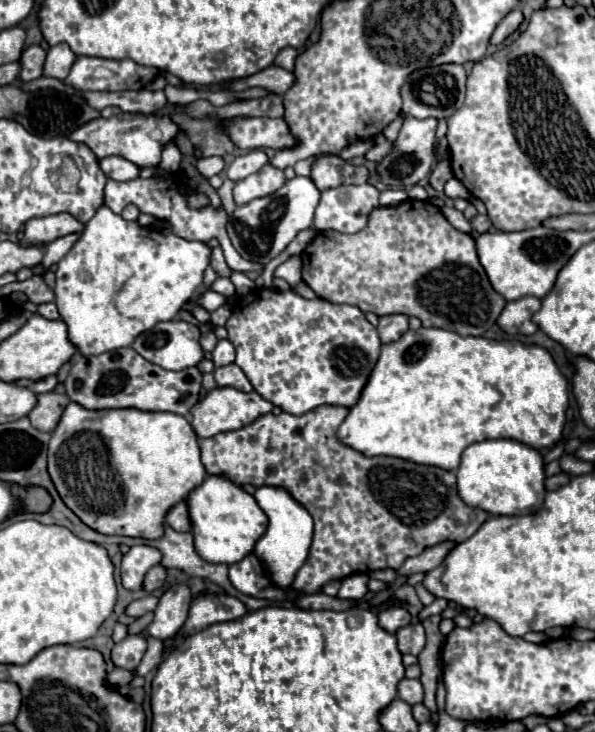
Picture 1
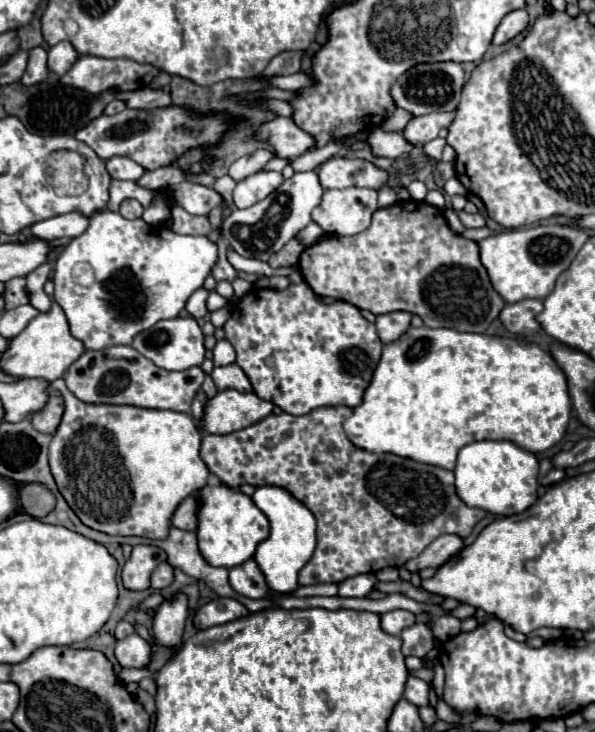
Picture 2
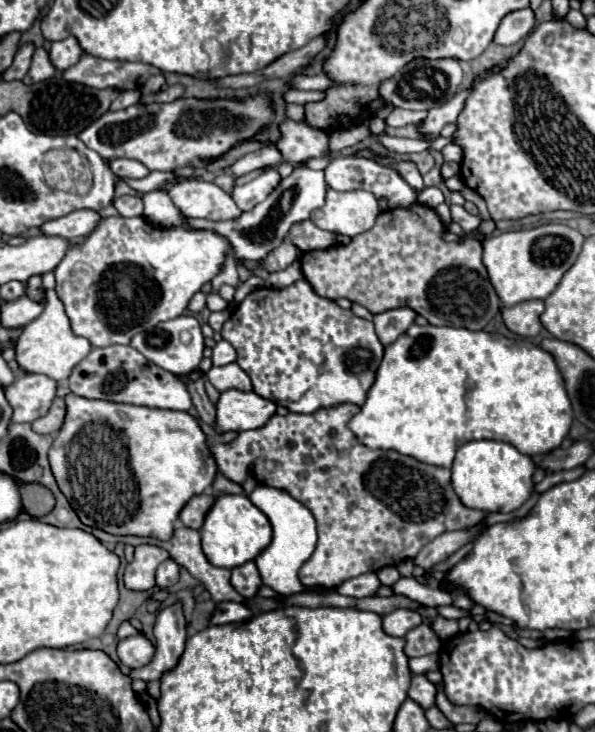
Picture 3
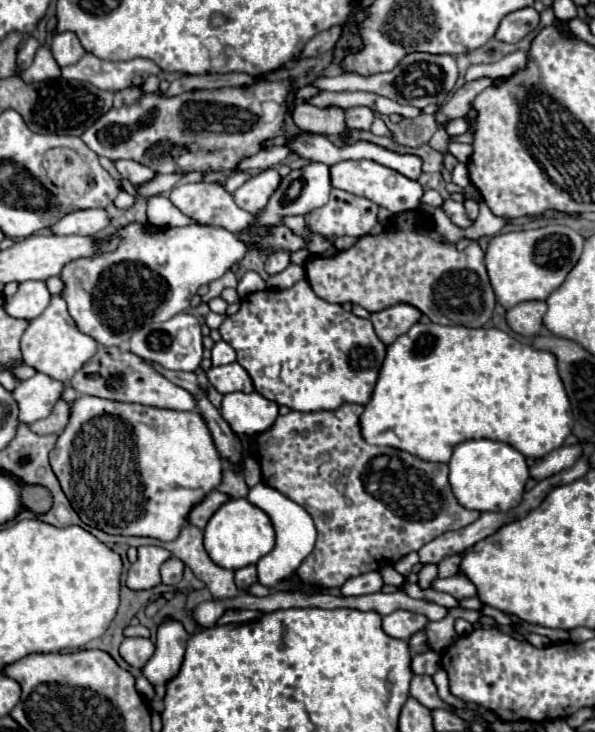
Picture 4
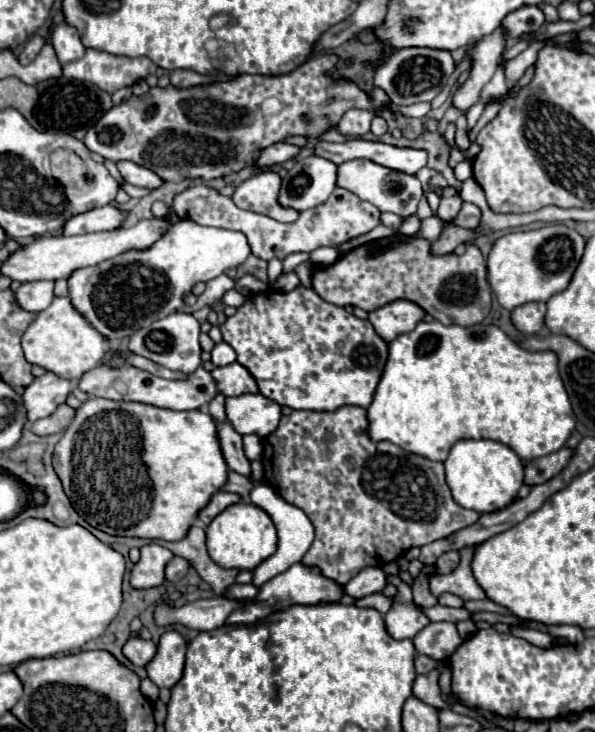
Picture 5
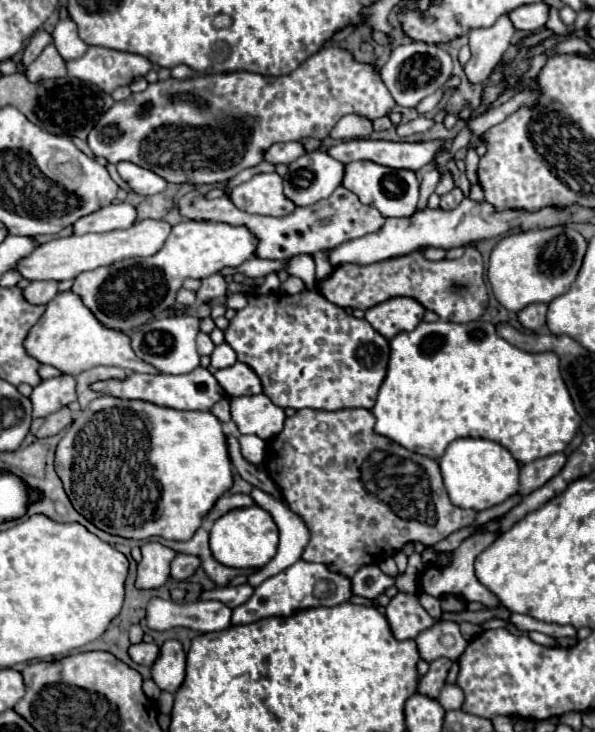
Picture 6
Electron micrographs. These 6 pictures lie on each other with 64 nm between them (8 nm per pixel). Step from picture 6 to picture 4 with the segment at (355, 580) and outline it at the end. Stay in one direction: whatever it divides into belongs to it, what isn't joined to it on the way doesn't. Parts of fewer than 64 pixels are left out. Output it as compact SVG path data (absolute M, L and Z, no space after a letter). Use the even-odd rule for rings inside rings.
M366 572L366 574L360 574L360 576L354 576L352 580L348 580L340 592L344 596L364 596L364 594L374 594L374 592L380 592L380 588L384 586L382 582L382 576L380 572Z

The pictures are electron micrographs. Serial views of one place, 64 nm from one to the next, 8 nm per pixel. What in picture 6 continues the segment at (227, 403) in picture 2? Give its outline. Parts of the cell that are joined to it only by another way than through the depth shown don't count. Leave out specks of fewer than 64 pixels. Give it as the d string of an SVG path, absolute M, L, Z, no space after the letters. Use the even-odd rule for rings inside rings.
M266 394L240 396L230 400L232 420L242 434L256 434L262 440L278 436L284 428L286 414Z

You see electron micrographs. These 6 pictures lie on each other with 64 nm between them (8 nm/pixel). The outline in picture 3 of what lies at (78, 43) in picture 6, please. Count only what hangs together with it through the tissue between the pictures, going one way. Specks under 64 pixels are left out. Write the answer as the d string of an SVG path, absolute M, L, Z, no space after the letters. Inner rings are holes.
M74 36L52 42L52 48L50 48L50 60L56 66L56 70L60 70L60 72L74 66L82 54L84 52L82 52L82 48Z

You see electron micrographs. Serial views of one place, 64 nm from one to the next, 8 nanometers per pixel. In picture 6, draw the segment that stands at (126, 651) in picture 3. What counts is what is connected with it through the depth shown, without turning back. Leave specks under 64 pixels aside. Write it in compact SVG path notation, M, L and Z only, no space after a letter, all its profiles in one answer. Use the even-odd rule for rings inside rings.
M140 642L140 644L130 646L130 658L142 666L152 666L154 660L158 658L158 654L160 654L160 648L154 642L152 644Z

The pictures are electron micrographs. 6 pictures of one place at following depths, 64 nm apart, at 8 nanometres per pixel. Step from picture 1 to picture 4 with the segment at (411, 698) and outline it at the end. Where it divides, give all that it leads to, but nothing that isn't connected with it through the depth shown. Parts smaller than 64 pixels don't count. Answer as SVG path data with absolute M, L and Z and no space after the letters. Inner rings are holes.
M414 676L412 684L410 684L410 696L416 698L420 704L424 704L430 710L434 710L434 708L444 708L444 710L456 709L440 700L440 696L436 692L436 686L432 682L432 676Z

